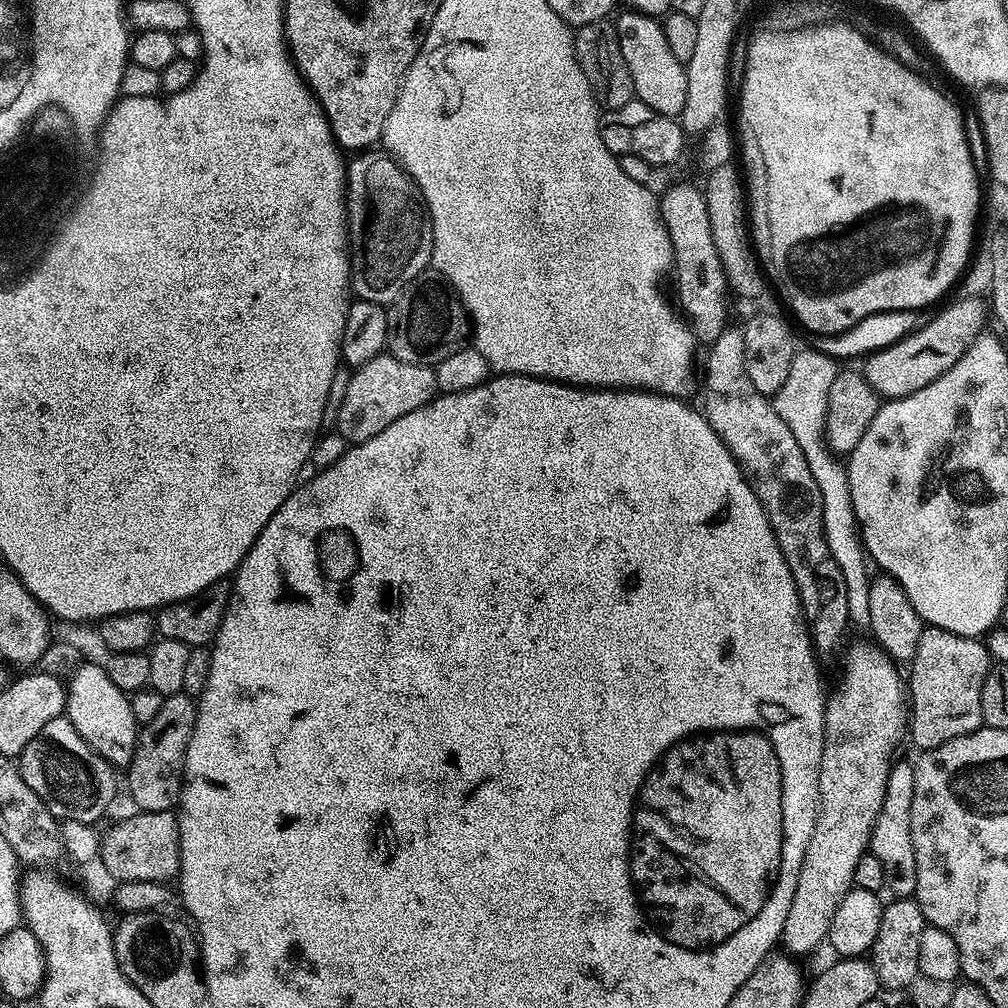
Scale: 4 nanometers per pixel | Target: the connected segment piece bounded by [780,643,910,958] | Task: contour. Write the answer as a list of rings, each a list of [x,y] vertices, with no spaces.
[[[868,644],[847,653],[848,669],[845,670],[844,681],[840,684],[840,696],[833,700],[831,697],[824,710],[820,812],[816,815],[814,834],[810,838],[810,846],[806,846],[802,870],[794,886],[794,898],[790,902],[790,910],[786,913],[786,922],[780,935],[783,951],[792,958],[801,958],[800,956],[814,951],[820,943],[823,945],[827,941],[830,922],[834,922],[834,910],[838,910],[838,902],[842,902],[842,898],[854,886],[854,866],[858,866],[858,858],[862,858],[869,851],[872,827],[878,818],[878,810],[882,810],[886,778],[894,763],[892,755],[896,752],[896,743],[903,736],[905,739],[906,729],[910,724],[902,672],[900,676],[896,669],[899,667],[880,647]]]

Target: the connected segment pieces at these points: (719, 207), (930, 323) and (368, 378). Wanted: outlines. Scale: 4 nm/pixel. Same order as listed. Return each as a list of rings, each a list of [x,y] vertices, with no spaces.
[[[731,163],[711,169],[707,173],[708,185],[703,185],[702,191],[704,201],[708,204],[714,246],[718,250],[718,258],[724,267],[729,287],[744,300],[756,300],[764,292],[766,276],[760,273],[760,264],[756,261],[756,252],[748,237],[748,220],[744,217],[744,184],[740,181],[740,172],[736,167],[735,163]]]
[[[964,296],[946,305],[933,320],[925,319],[915,331],[888,348],[871,353],[862,365],[870,386],[874,386],[882,398],[909,396],[946,374],[946,370],[950,370],[950,366],[954,366],[954,362],[958,362],[958,358],[962,358],[962,354],[966,354],[969,346],[985,331],[984,319],[989,319],[990,308],[981,297],[980,300],[976,296]]]
[[[391,354],[375,356],[351,375],[340,400],[340,409],[336,412],[334,428],[352,444],[361,444],[366,438],[374,438],[374,434],[382,434],[390,422],[429,404],[438,392],[436,373],[429,365],[402,362]]]

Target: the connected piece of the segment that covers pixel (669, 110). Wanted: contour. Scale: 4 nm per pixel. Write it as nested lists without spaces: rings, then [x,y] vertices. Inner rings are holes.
[[[625,10],[620,17],[614,20],[618,42],[622,46],[622,58],[626,58],[626,66],[630,70],[630,78],[634,82],[635,99],[642,101],[650,110],[654,110],[663,116],[673,118],[679,117],[682,109],[687,108],[688,99],[686,98],[686,78],[688,70],[685,64],[678,62],[674,58],[670,45],[666,43],[663,23],[657,17],[648,16],[645,12],[635,10]]]

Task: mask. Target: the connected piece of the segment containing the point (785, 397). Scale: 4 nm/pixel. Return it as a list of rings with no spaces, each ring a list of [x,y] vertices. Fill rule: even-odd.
[[[815,350],[797,351],[794,362],[790,366],[790,374],[786,374],[786,382],[774,397],[776,413],[786,426],[790,426],[790,434],[798,446],[802,446],[802,454],[806,454],[806,466],[810,466],[810,474],[814,474],[814,482],[818,482],[818,494],[822,496],[822,522],[826,534],[828,552],[838,562],[838,570],[842,570],[842,578],[846,578],[846,602],[848,603],[848,619],[853,629],[870,629],[870,575],[869,561],[866,559],[864,542],[860,539],[860,530],[854,514],[854,502],[850,498],[850,482],[845,461],[829,447],[824,428],[830,398],[830,385],[834,382],[838,371],[835,359]]]

